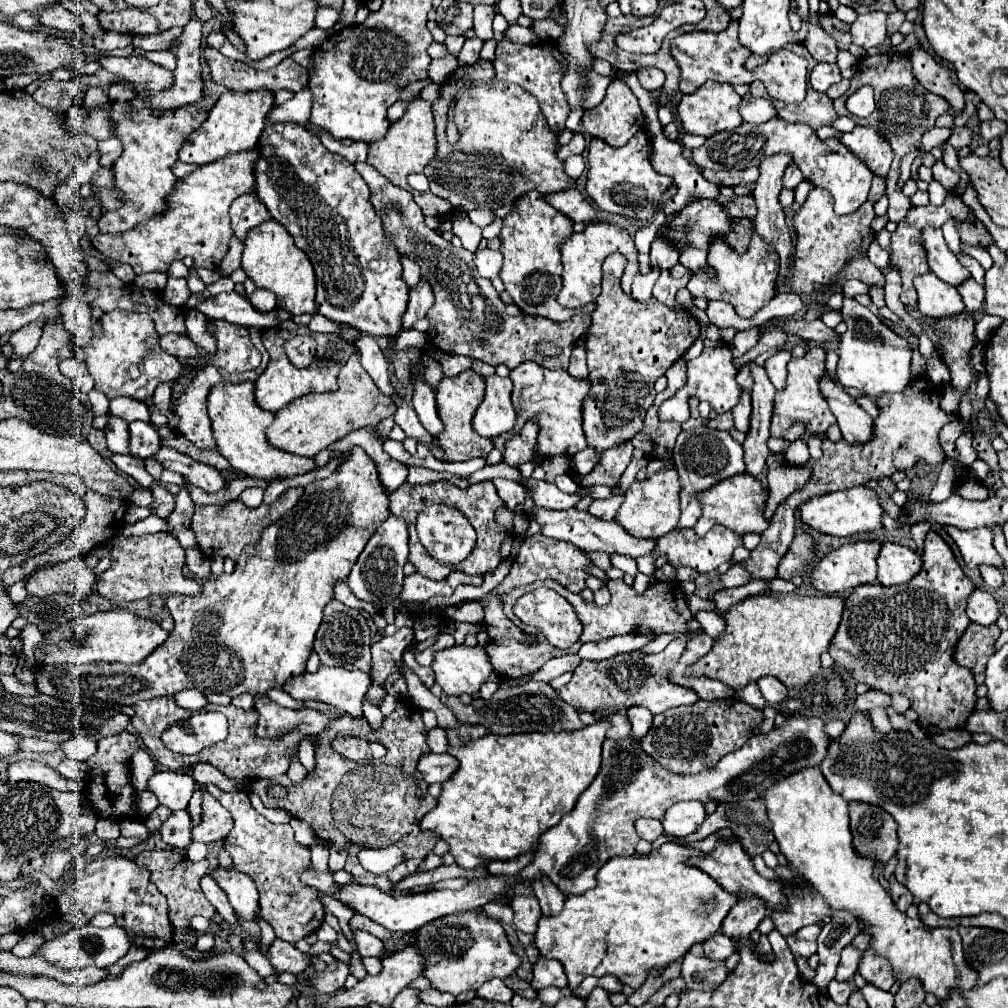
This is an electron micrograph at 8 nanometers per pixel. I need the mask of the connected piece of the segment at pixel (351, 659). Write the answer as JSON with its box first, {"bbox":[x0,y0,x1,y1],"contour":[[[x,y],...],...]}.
{"bbox":[314,599,372,675],"contour":[[[332,599],[324,609],[324,619],[314,641],[314,653],[320,657],[320,663],[328,667],[342,667],[348,671],[358,669],[370,675],[370,669],[372,669],[370,645],[372,645],[372,635],[364,613],[348,609],[340,601]]]}

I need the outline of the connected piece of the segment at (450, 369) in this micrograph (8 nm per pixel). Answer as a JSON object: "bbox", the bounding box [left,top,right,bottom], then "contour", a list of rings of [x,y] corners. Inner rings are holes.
{"bbox":[438,355,472,377],"contour":[[[442,355],[438,363],[442,365],[442,373],[446,377],[456,377],[464,369],[470,369],[472,367],[472,359],[462,357],[462,355]]]}

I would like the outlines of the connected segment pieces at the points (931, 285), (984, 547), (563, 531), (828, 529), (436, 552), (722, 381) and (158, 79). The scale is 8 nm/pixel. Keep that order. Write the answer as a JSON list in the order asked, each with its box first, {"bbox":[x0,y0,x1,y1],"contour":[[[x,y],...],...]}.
[{"bbox":[914,273,964,317],"contour":[[[924,273],[914,279],[918,291],[918,311],[924,317],[946,317],[964,311],[960,293],[950,283],[940,281],[932,273]]]},{"bbox":[946,527,1004,569],"contour":[[[946,527],[946,533],[954,539],[954,543],[958,545],[964,563],[974,569],[980,565],[994,565],[994,567],[1002,567],[1004,561],[1002,557],[996,553],[996,549],[992,547],[992,531],[988,527],[978,527],[978,529],[968,529],[968,531],[960,531],[956,527]]]},{"bbox":[534,507,656,559],"contour":[[[536,507],[534,517],[538,519],[538,523],[542,525],[542,533],[554,539],[562,539],[568,541],[572,545],[576,545],[582,551],[604,551],[604,553],[620,553],[626,557],[634,557],[638,559],[640,555],[648,555],[654,551],[656,547],[656,539],[634,539],[632,535],[628,535],[620,525],[616,525],[614,521],[602,521],[602,519],[594,519],[590,513],[586,511],[578,511],[578,509],[566,509],[566,511],[550,511],[550,509],[540,509]]]},{"bbox":[798,487,884,537],"contour":[[[852,487],[852,489],[844,489],[844,491],[816,495],[816,497],[808,499],[806,503],[802,503],[798,507],[798,511],[800,511],[800,521],[806,527],[826,533],[826,535],[834,535],[834,537],[850,537],[850,535],[864,533],[864,531],[882,529],[880,517],[884,515],[884,511],[878,503],[878,495],[868,487]]]},{"bbox":[416,505,476,565],"contour":[[[446,505],[426,507],[418,515],[416,533],[418,533],[418,539],[424,545],[424,549],[442,565],[458,565],[472,553],[474,543],[476,543],[476,533],[474,533],[472,525],[468,525],[468,519],[458,509],[452,509]]]},{"bbox":[660,340,740,423],"contour":[[[703,340],[702,353],[688,361],[688,381],[670,399],[660,407],[660,419],[684,423],[690,418],[689,399],[696,397],[698,401],[708,401],[716,413],[730,411],[740,401],[740,385],[736,383],[736,367],[732,365],[732,351],[722,341]]]},{"bbox":[100,57,172,91],"contour":[[[100,57],[100,67],[130,81],[138,91],[164,91],[172,87],[172,73],[144,57]]]}]

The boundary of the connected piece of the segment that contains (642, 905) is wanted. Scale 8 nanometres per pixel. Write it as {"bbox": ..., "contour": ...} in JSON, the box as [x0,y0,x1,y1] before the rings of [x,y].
{"bbox":[534,853,736,989],"contour":[[[686,853],[682,861],[674,861],[664,855],[632,855],[632,857],[612,857],[596,873],[598,887],[586,891],[584,895],[568,895],[564,909],[554,917],[540,917],[538,929],[534,933],[534,947],[542,957],[554,957],[564,965],[568,987],[576,989],[580,981],[588,975],[604,977],[614,975],[620,983],[638,989],[648,971],[654,967],[666,967],[676,959],[682,959],[694,943],[704,943],[722,925],[722,919],[736,903],[736,897],[724,891],[710,875],[698,867],[686,865]]]}

